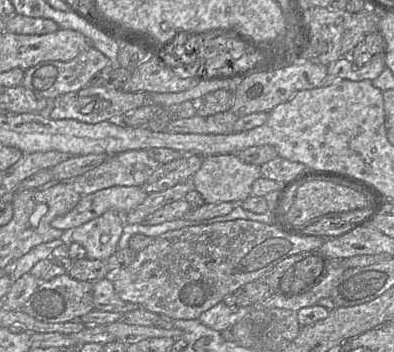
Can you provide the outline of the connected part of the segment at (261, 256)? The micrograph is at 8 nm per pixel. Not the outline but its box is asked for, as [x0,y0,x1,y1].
[111,219,324,319]

